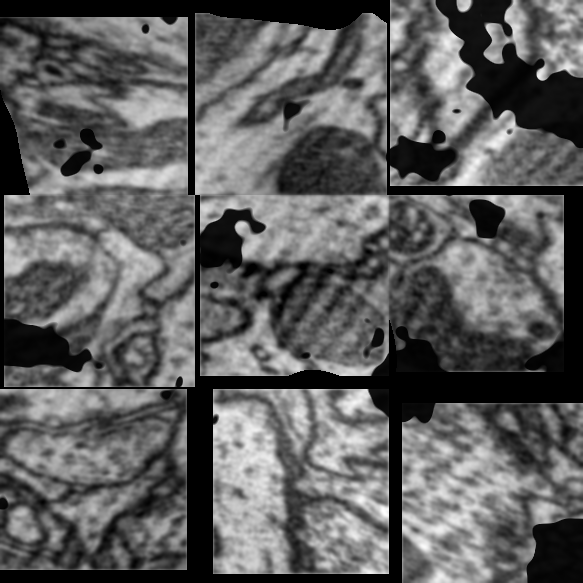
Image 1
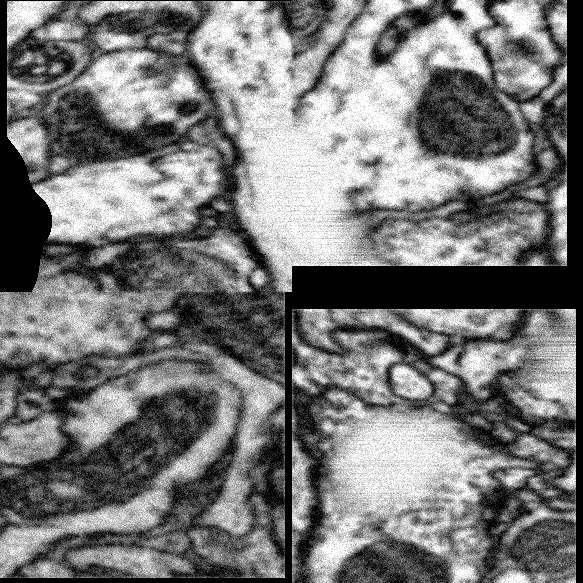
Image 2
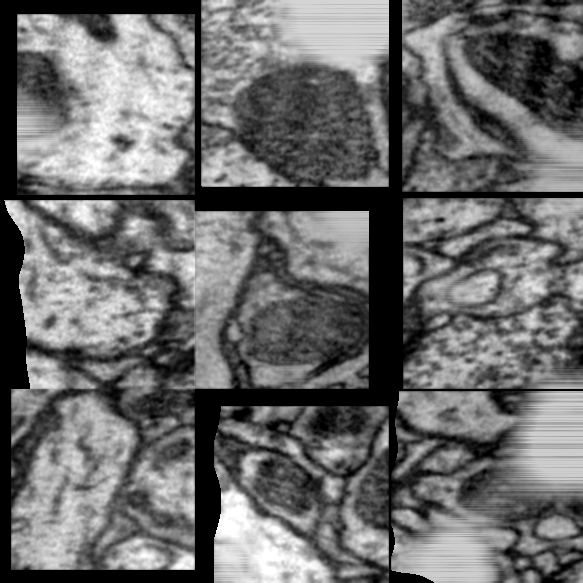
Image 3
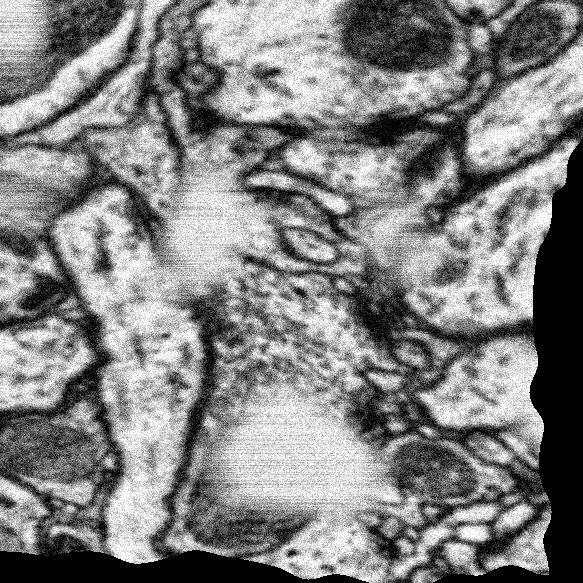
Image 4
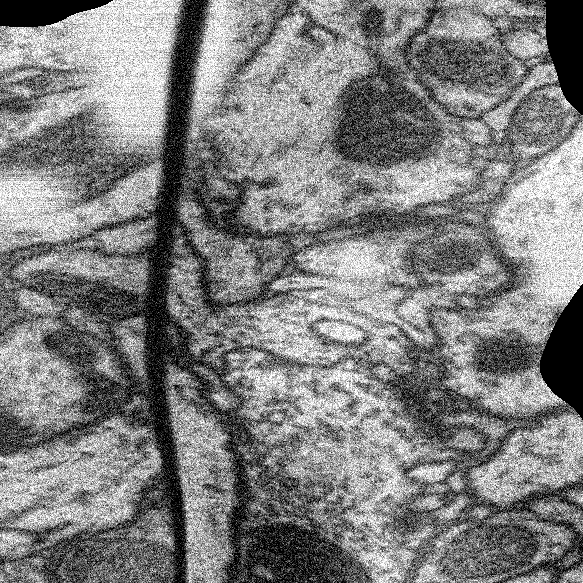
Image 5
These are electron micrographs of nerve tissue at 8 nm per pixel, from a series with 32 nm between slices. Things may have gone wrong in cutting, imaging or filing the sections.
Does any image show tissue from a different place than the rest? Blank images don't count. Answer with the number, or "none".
none

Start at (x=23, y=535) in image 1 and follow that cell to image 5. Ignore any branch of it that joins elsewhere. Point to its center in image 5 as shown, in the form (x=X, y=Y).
(x=338, y=332)

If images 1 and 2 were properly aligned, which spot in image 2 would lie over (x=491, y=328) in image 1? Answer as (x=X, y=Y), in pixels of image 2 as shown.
(x=139, y=117)

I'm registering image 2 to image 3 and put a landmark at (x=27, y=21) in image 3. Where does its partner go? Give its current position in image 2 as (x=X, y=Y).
(x=450, y=39)

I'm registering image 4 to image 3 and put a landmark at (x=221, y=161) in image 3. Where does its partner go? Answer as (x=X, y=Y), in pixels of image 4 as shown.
(x=337, y=519)

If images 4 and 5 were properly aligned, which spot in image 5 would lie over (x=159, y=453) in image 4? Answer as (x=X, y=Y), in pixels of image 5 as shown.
(x=203, y=548)

